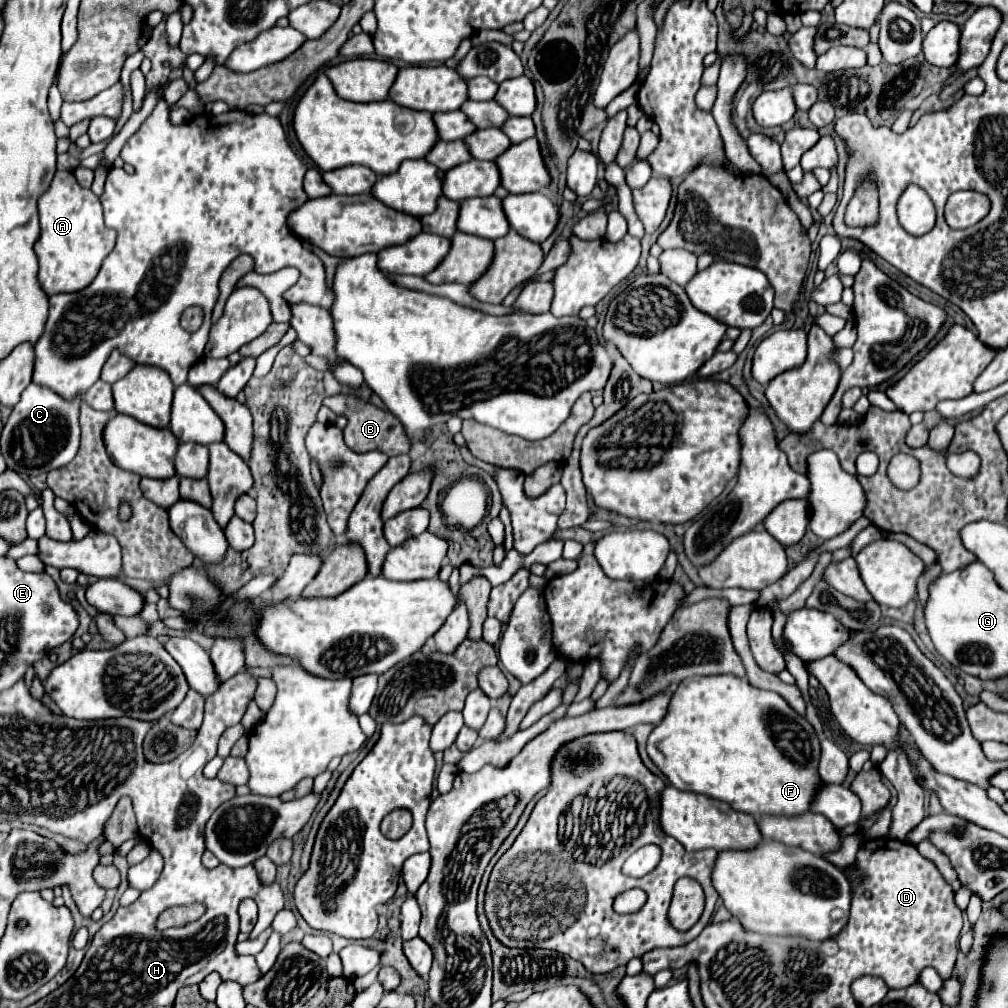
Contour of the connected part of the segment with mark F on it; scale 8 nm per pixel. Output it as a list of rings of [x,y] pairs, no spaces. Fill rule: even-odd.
[[[735,675],[701,677],[677,685],[665,719],[649,735],[647,753],[677,789],[723,799],[735,811],[745,811],[755,817],[803,815],[811,809],[817,791],[823,787],[817,771],[821,747],[811,723],[795,713],[781,695],[755,689]]]

